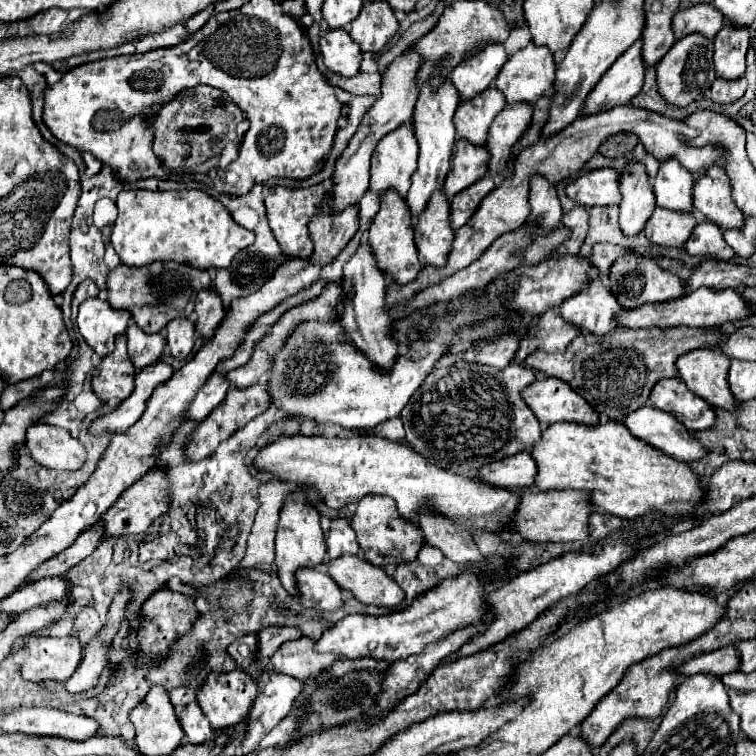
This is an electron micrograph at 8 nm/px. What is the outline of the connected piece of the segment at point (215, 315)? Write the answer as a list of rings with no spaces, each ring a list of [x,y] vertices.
[[[202,290],[196,296],[196,330],[204,340],[210,340],[224,320],[224,306],[216,292]]]

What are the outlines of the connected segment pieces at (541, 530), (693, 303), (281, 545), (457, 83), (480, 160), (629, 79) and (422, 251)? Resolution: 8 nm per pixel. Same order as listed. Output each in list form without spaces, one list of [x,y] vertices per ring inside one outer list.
[[[522,490],[518,514],[514,514],[512,528],[532,542],[576,542],[590,536],[588,518],[594,512],[590,494],[578,490],[552,490],[552,492],[528,492]]]
[[[698,288],[682,298],[676,298],[674,302],[662,302],[662,304],[646,304],[634,310],[622,310],[618,314],[618,322],[622,322],[624,328],[652,328],[652,326],[690,326],[690,328],[712,328],[722,326],[732,320],[742,320],[750,316],[750,304],[742,298],[742,294],[736,294],[736,290],[710,290],[710,288]]]
[[[292,494],[286,498],[282,510],[280,510],[280,522],[278,522],[278,532],[276,532],[276,568],[278,568],[278,578],[294,598],[298,598],[298,586],[296,586],[296,572],[302,568],[316,568],[322,564],[326,554],[326,544],[324,544],[324,532],[320,528],[320,516],[318,512],[306,502],[304,494]]]
[[[486,44],[480,54],[474,58],[468,58],[468,62],[462,62],[456,66],[450,74],[450,82],[460,94],[460,100],[466,102],[480,92],[484,92],[492,80],[496,80],[500,68],[508,60],[502,44]]]
[[[456,140],[452,150],[452,166],[444,182],[444,194],[456,196],[486,174],[488,152],[484,146],[474,146],[466,140]]]
[[[634,42],[600,78],[596,88],[588,94],[580,116],[598,114],[630,100],[644,84],[644,62],[640,58],[640,42]]]
[[[442,190],[434,192],[414,228],[414,242],[424,266],[442,268],[448,262],[448,254],[454,240],[454,230],[450,228],[448,214],[448,198],[442,194]]]

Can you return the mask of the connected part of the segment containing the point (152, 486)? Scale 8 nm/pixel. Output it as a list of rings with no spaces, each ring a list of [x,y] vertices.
[[[152,470],[148,474],[144,474],[138,482],[134,482],[120,498],[114,506],[110,506],[110,510],[106,510],[106,514],[102,516],[102,524],[106,526],[106,538],[120,538],[126,534],[142,534],[146,532],[146,528],[150,526],[150,522],[154,522],[160,514],[164,514],[168,508],[168,482],[162,478],[164,474]]]

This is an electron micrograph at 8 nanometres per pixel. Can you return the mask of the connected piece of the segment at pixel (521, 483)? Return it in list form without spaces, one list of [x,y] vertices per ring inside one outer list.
[[[520,452],[516,456],[498,460],[498,462],[490,462],[488,466],[482,466],[478,470],[478,478],[482,482],[490,482],[494,486],[500,488],[524,488],[524,486],[532,486],[534,478],[536,478],[536,462],[532,458],[532,452]]]

